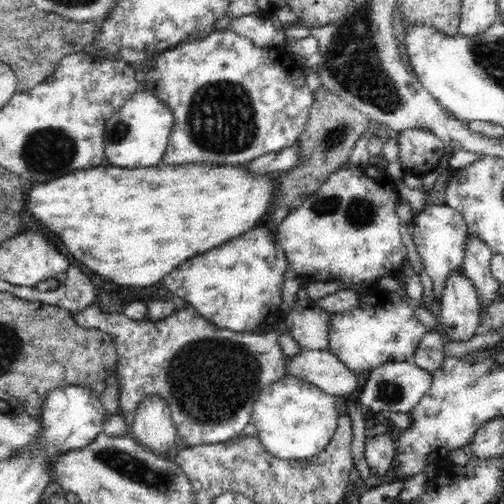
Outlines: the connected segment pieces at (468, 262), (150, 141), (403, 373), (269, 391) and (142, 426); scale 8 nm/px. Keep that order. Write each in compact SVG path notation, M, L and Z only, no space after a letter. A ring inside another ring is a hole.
M468 234L464 248L464 263L461 268L464 277L473 284L478 300L482 303L481 310L488 309L500 296L500 282L491 274L493 252L487 244Z
M148 88L132 92L132 96L116 109L105 124L105 163L122 168L142 168L160 164L172 127L174 115L168 103Z
M413 360L386 363L369 371L364 388L360 388L359 403L366 406L369 412L409 413L420 400L426 396L432 384L432 373L414 364Z
M284 375L280 380L269 384L261 392L259 400L255 403L251 422L257 428L257 435L264 449L280 459L303 459L319 453L329 443L337 427L338 412L336 400L327 392L318 388L300 377Z
M145 396L138 404L129 435L148 451L164 455L175 448L176 434L167 401L160 396Z

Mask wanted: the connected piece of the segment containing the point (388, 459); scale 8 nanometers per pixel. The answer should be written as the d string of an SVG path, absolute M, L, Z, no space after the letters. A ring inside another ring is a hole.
M391 432L365 440L365 459L372 475L385 477L395 456L395 439Z

